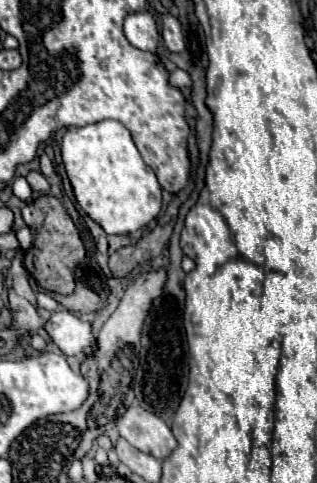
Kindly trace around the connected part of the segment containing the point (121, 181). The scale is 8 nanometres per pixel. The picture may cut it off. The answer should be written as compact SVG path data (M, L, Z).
M117 120L69 128L61 142L63 164L77 204L107 232L131 234L147 226L161 210L161 186L155 172L143 162L131 132Z

